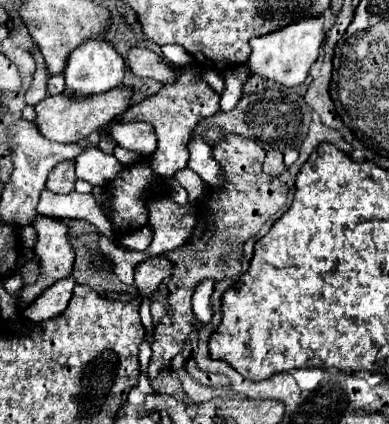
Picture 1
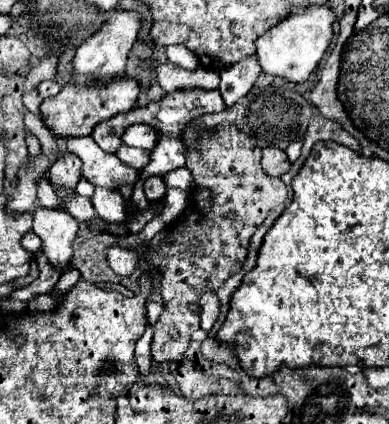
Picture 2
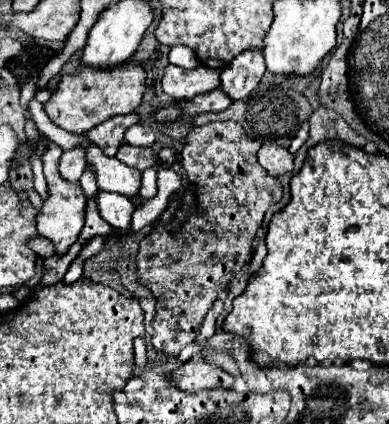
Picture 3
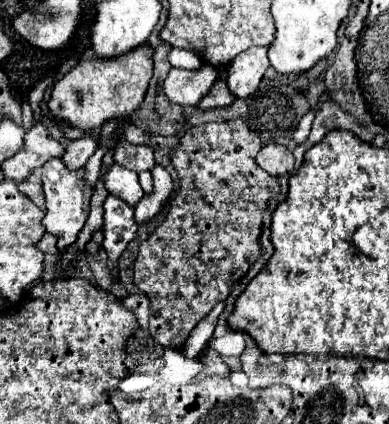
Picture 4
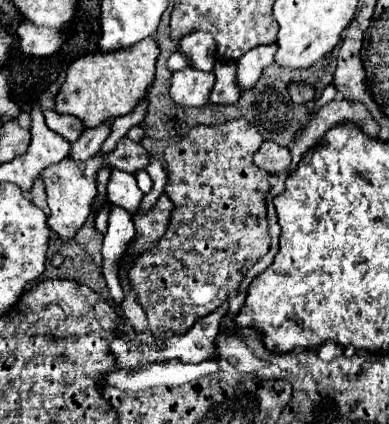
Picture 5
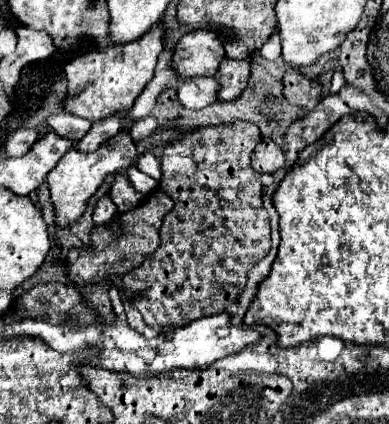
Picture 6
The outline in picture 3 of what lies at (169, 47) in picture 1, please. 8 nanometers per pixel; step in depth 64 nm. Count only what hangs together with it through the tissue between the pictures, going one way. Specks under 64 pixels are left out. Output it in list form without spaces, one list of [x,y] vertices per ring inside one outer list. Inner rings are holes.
[[[172,46],[168,60],[170,64],[184,68],[184,70],[194,70],[196,66],[200,66],[200,60],[196,60],[196,54],[184,46]]]

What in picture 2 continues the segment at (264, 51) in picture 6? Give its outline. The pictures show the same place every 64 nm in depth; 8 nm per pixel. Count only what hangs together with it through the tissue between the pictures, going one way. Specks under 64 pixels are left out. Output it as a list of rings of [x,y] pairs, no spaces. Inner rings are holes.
[[[256,56],[244,58],[236,64],[232,64],[232,68],[224,68],[222,70],[222,82],[220,82],[220,94],[224,98],[226,108],[234,106],[240,98],[244,98],[248,94],[248,90],[254,86],[256,78],[260,74],[260,66],[256,64]]]

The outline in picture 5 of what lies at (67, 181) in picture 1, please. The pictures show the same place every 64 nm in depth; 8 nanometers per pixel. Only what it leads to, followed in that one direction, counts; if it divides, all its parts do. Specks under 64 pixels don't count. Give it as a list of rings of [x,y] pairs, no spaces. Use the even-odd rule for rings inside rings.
[[[100,124],[96,128],[84,130],[82,136],[72,144],[72,148],[70,148],[72,154],[68,154],[68,156],[72,156],[72,160],[76,160],[76,162],[84,162],[84,160],[92,158],[100,150],[100,146],[108,138],[108,134],[110,134],[108,124]]]

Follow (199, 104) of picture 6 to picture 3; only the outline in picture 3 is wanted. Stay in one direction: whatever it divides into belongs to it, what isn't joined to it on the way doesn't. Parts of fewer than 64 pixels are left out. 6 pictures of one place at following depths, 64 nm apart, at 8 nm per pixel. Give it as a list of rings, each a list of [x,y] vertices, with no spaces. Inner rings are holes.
[[[168,64],[162,76],[164,92],[174,100],[190,100],[196,94],[210,92],[220,86],[220,72],[212,68],[198,66],[194,70],[184,70]]]

